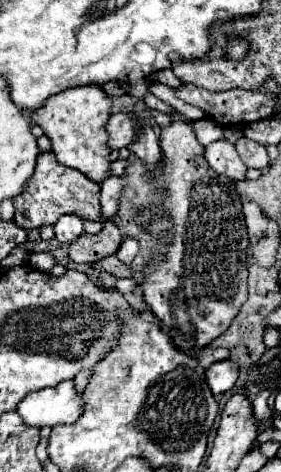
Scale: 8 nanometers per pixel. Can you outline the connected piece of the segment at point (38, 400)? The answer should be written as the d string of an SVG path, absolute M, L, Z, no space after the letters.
M73 379L59 383L59 387L35 391L27 395L19 405L17 413L27 425L33 427L55 427L63 423L75 423L83 413L83 393L75 389Z

